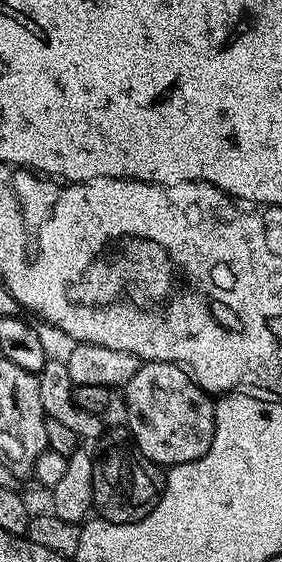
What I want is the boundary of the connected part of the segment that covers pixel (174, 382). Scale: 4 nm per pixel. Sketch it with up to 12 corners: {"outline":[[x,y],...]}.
{"outline":[[142,363],[128,431],[162,466],[211,450],[214,401],[182,365]]}

